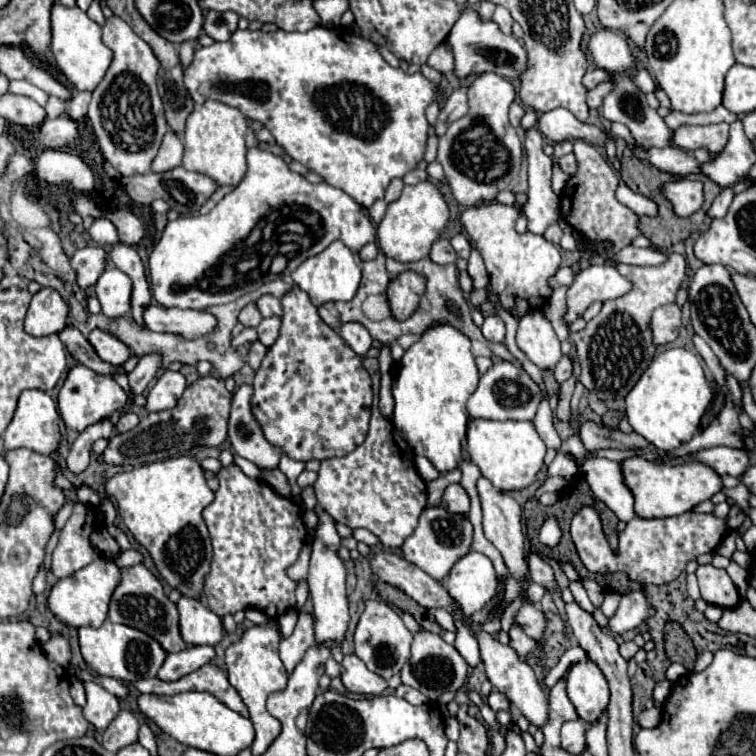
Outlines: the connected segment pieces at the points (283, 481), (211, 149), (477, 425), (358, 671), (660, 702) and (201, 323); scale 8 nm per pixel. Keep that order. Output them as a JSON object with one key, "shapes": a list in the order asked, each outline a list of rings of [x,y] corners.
{"shapes":[[[[275,469],[273,473],[265,473],[265,471],[263,471],[263,475],[265,475],[265,481],[267,481],[281,497],[291,497],[291,487],[289,487],[289,483],[287,483],[287,477],[285,477],[279,469]]],[[[205,101],[205,105],[197,105],[193,113],[187,117],[187,125],[183,131],[183,167],[211,177],[221,187],[235,187],[245,175],[245,131],[247,119],[239,109],[217,101]]],[[[469,419],[467,425],[467,453],[479,465],[481,475],[487,477],[499,491],[519,491],[535,481],[535,475],[543,467],[545,443],[537,435],[531,421],[489,421],[489,419]]],[[[345,655],[341,661],[341,679],[347,691],[361,695],[381,695],[387,689],[387,681],[371,673],[357,655]]],[[[663,679],[663,681],[657,681],[657,685],[655,685],[655,689],[653,689],[653,701],[655,701],[655,707],[663,707],[665,705],[665,701],[669,699],[669,695],[671,695],[671,689],[673,689],[673,683],[671,681],[667,681],[667,679]]],[[[147,305],[143,311],[143,323],[151,331],[177,333],[185,339],[205,335],[215,329],[217,321],[205,311],[191,309],[165,309],[161,305]]]]}

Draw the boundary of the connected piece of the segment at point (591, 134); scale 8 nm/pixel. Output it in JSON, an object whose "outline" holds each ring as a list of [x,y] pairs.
{"outline":[[[553,109],[547,111],[543,115],[539,115],[539,123],[537,129],[551,141],[575,141],[575,139],[583,139],[595,147],[605,147],[607,141],[613,137],[611,133],[589,125],[589,123],[581,123],[579,119],[573,117],[573,113],[569,113],[567,109]]]}

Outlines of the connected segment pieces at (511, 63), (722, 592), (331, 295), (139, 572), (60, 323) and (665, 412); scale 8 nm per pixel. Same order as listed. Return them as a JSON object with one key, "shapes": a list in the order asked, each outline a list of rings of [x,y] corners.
{"shapes":[[[[467,7],[461,11],[451,33],[447,35],[447,45],[455,59],[453,75],[459,79],[465,79],[473,73],[477,73],[477,75],[497,73],[497,75],[515,79],[515,77],[521,77],[521,73],[527,69],[525,47],[513,35],[501,33],[499,25],[493,19],[487,19],[487,21],[479,19],[477,9],[473,9],[473,7]]],[[[701,565],[695,575],[699,579],[701,597],[709,605],[717,605],[723,609],[733,609],[739,605],[741,595],[725,569],[717,569],[713,565]]],[[[333,241],[325,251],[321,251],[315,257],[309,257],[303,261],[293,273],[291,273],[295,285],[299,285],[303,291],[309,293],[313,305],[323,305],[329,301],[351,301],[353,295],[357,293],[359,281],[361,281],[361,269],[355,263],[353,253],[341,243]]],[[[143,565],[121,569],[121,583],[117,585],[117,589],[111,597],[111,605],[109,605],[109,621],[123,623],[123,625],[129,625],[133,629],[147,633],[165,649],[165,653],[177,653],[177,651],[183,651],[189,647],[183,641],[181,631],[179,631],[177,605],[173,601],[169,601],[161,581]]],[[[43,287],[31,299],[31,305],[25,317],[25,331],[33,337],[59,333],[67,327],[67,313],[69,313],[69,307],[59,295],[59,291],[51,287]]],[[[673,347],[653,359],[649,369],[641,375],[637,385],[625,397],[627,419],[635,433],[645,437],[657,449],[671,451],[693,437],[707,405],[711,403],[711,397],[713,391],[695,353]]]]}

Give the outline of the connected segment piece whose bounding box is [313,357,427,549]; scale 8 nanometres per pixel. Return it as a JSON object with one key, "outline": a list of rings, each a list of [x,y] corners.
{"outline":[[[363,357],[363,367],[373,381],[373,407],[371,423],[365,441],[343,457],[331,457],[321,461],[319,477],[313,483],[319,505],[337,521],[351,529],[365,527],[373,531],[385,549],[399,549],[405,539],[415,531],[419,515],[427,507],[425,481],[419,477],[413,451],[393,427],[389,419],[379,413],[379,363],[377,359]]]}

